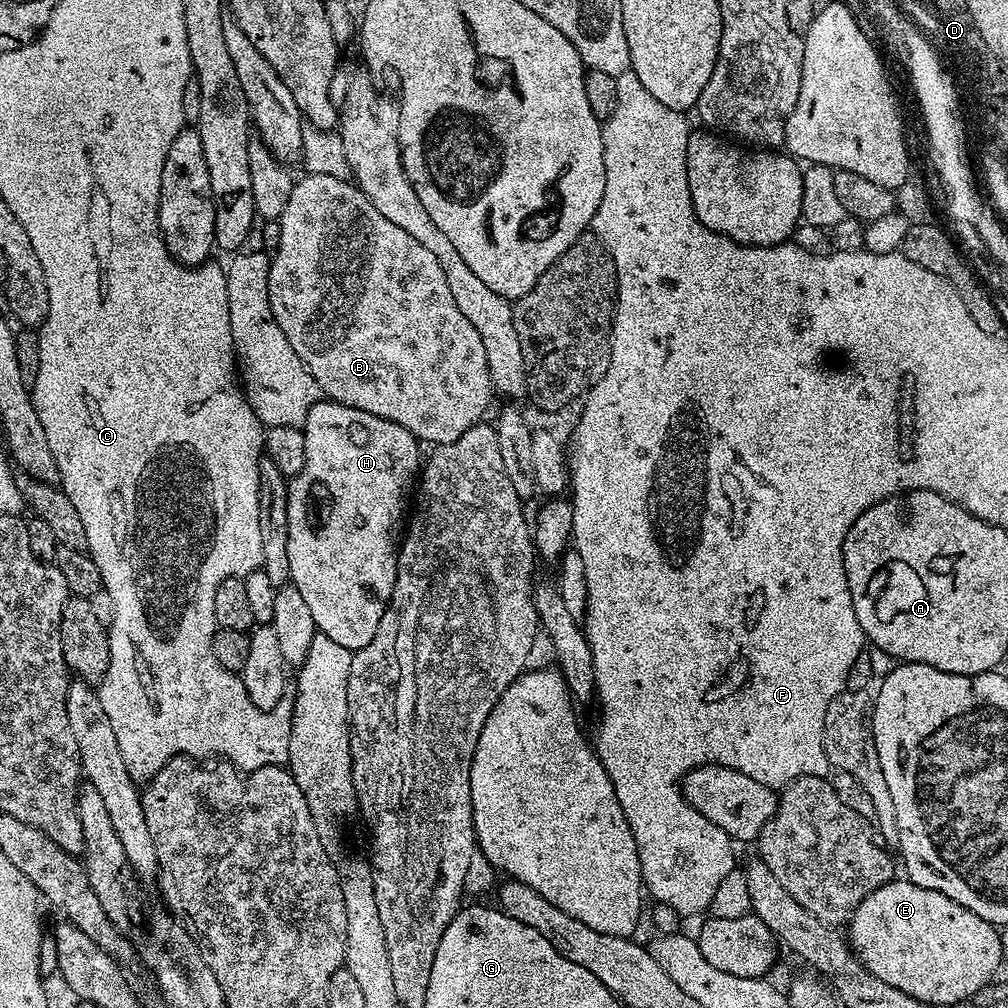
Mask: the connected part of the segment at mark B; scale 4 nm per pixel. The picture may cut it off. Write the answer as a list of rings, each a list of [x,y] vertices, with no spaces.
[[[309,172],[301,175],[293,183],[290,190],[290,200],[286,202],[286,210],[282,210],[280,233],[278,234],[278,250],[271,253],[268,266],[268,297],[272,320],[286,334],[286,342],[294,346],[294,354],[302,358],[304,365],[310,370],[314,382],[318,382],[321,393],[335,404],[345,404],[358,410],[366,410],[366,414],[374,414],[378,418],[386,418],[390,422],[398,422],[398,426],[406,426],[410,434],[428,446],[449,444],[466,430],[485,419],[484,411],[494,397],[494,389],[490,382],[490,370],[486,366],[486,350],[482,347],[482,338],[478,338],[478,330],[474,324],[458,310],[454,297],[450,295],[450,285],[446,283],[446,274],[442,274],[442,266],[438,266],[438,258],[426,250],[426,246],[418,246],[406,230],[394,226],[387,218],[382,218],[374,206],[356,187],[352,180],[329,178],[326,174]]]

